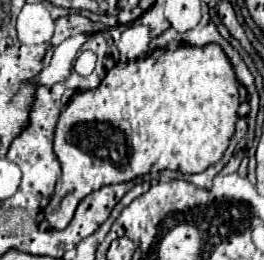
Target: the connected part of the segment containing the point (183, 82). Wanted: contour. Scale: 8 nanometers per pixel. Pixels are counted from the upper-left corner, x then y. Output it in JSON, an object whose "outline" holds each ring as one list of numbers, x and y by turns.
{"outline":[[206,44,202,48,196,48,196,46,178,46,176,50,164,50,164,52,154,52,146,58,138,58,136,60,128,61,128,64,116,64,112,70,108,70,108,74,104,76,104,80,100,82,98,88,94,90,86,90,86,92,76,92,70,102,66,104,66,108,62,110,60,118,58,118,58,124,56,124,56,130,54,130,54,152,62,164,62,176,56,184,56,192,54,196,50,198,46,210,44,210,44,218,46,222,50,224,50,228,56,228,56,230,64,230,72,216,74,216,74,210,78,206,78,202,88,196,90,192,102,188,102,186,108,186,108,184,118,184,118,182,130,182,142,174,148,174,148,172,160,172,160,170,180,170,182,174,198,174,198,172,204,172,208,166,216,164,226,148,228,148,228,142,230,138,234,136,234,124,238,120,238,80,234,76,234,68,230,64,230,60,226,58,226,54,222,52,222,48,218,48,218,44]]}

